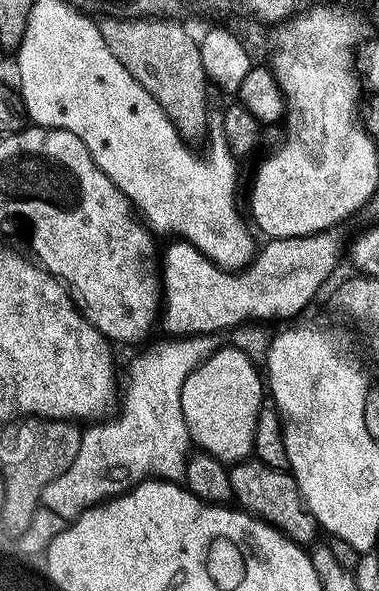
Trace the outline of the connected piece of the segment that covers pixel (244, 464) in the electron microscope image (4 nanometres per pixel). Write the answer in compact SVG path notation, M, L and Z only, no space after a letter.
M250 458L239 460L232 465L229 468L229 478L233 500L249 515L257 516L263 522L273 525L290 540L305 546L314 539L312 536L319 532L317 519L309 513L309 507L305 504L305 499L301 497L301 491L292 472L275 466L267 466L267 462Z

